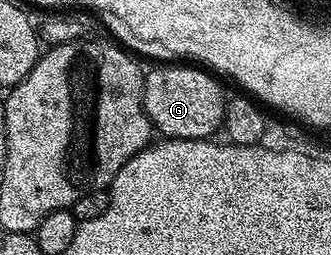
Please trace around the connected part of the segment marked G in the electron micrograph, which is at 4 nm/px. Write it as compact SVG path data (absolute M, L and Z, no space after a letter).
M191 63L156 65L159 65L156 69L148 68L143 78L143 106L154 132L163 133L159 135L167 139L214 138L220 132L228 103L228 98L223 97L222 87L214 81L216 78L206 68L196 67Z

